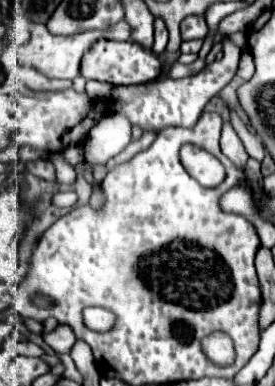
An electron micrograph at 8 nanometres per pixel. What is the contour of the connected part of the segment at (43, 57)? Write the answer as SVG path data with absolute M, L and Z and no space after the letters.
M125 21L109 27L107 31L83 31L77 35L51 35L47 31L47 27L39 25L33 33L31 39L24 45L23 51L20 53L20 59L23 59L25 65L37 69L39 73L45 73L45 77L51 79L75 79L79 75L79 63L81 57L85 55L85 51L97 41L97 39L131 39L129 35L129 25Z

